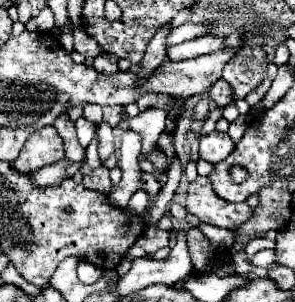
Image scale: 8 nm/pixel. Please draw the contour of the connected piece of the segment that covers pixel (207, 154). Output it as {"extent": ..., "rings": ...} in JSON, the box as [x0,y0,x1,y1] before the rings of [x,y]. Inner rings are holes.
{"extent":[200,131,234,165],"rings":[[[212,131],[200,139],[200,159],[216,165],[234,151],[234,143],[226,133]]]}

